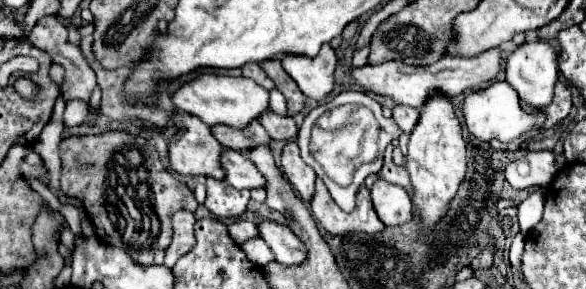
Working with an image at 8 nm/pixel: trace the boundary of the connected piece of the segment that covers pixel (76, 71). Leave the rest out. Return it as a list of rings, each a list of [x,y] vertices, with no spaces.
[[[56,16],[42,18],[28,36],[30,44],[36,44],[36,48],[48,52],[54,62],[62,64],[66,70],[66,78],[62,84],[64,100],[82,98],[90,100],[92,90],[96,88],[96,76],[88,62],[84,60],[78,46],[68,44],[68,30]]]

